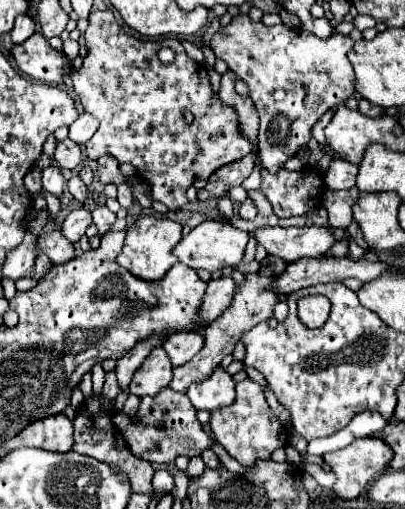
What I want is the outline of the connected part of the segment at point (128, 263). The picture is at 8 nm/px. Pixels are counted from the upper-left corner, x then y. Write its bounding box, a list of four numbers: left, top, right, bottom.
[118,218,182,282]

